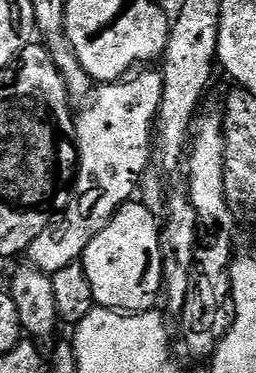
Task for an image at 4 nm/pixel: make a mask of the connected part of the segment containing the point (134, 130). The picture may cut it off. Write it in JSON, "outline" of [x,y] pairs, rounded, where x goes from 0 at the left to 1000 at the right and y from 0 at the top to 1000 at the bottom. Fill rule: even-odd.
{"outline":[[[609,182],[551,185],[563,188],[551,198],[520,196],[465,220],[402,223],[355,255],[348,284],[293,308],[289,389],[305,442],[266,539],[242,563],[250,587],[207,592],[109,657],[102,692],[125,700],[113,702],[121,721],[199,740],[242,718],[301,710],[324,694],[352,643],[398,622],[441,574],[527,523],[516,520],[527,509],[535,517],[547,464],[578,434],[586,440],[598,338],[609,308],[625,303],[641,233],[637,196],[594,185]]]}

